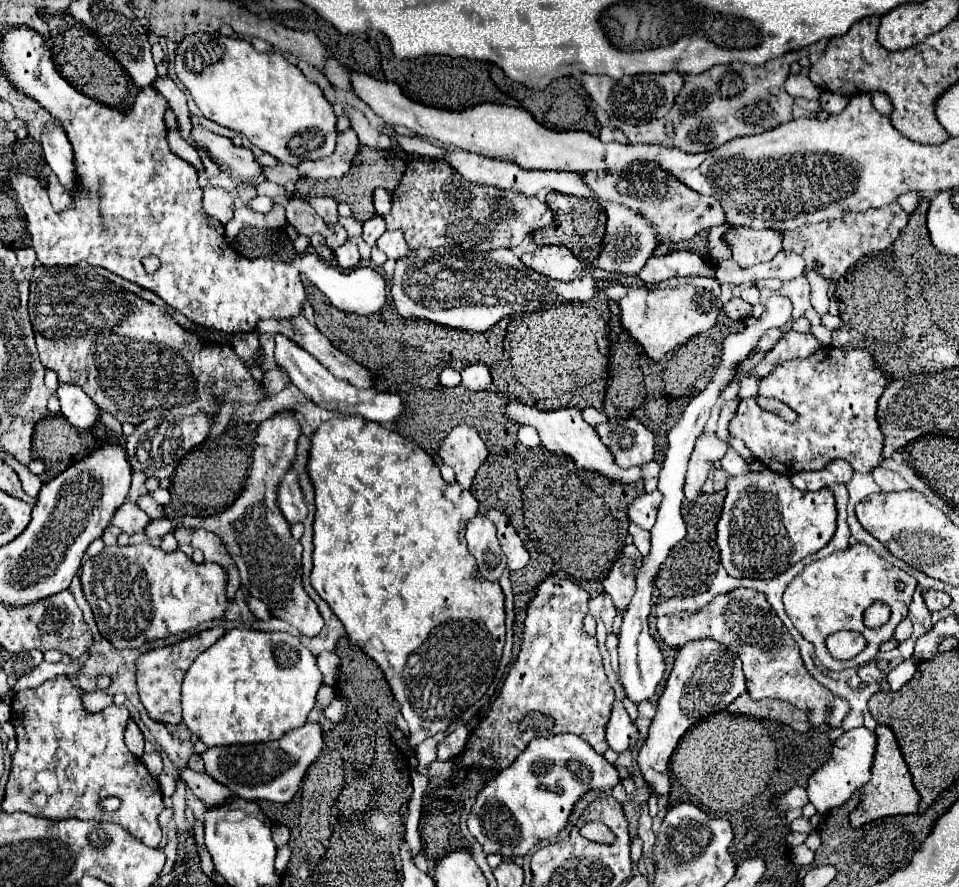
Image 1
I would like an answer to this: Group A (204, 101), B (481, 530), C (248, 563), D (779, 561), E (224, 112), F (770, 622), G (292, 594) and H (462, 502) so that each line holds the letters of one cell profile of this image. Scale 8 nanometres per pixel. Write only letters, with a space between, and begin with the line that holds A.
A E
B
C G
D
F
H

